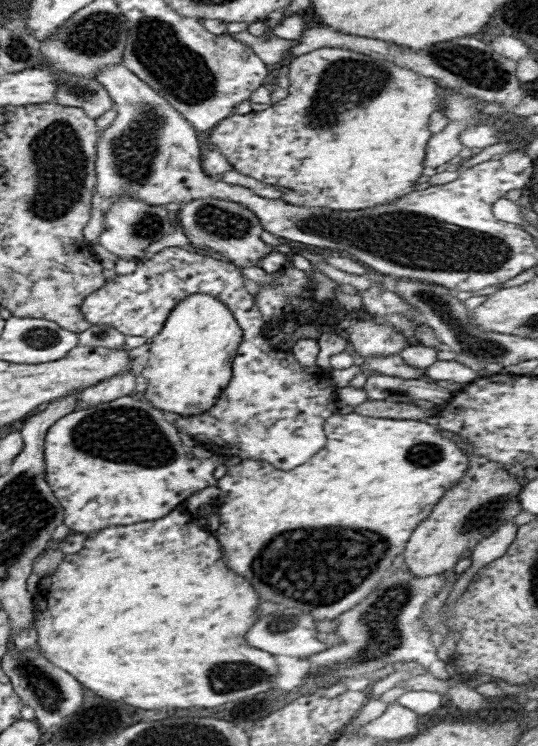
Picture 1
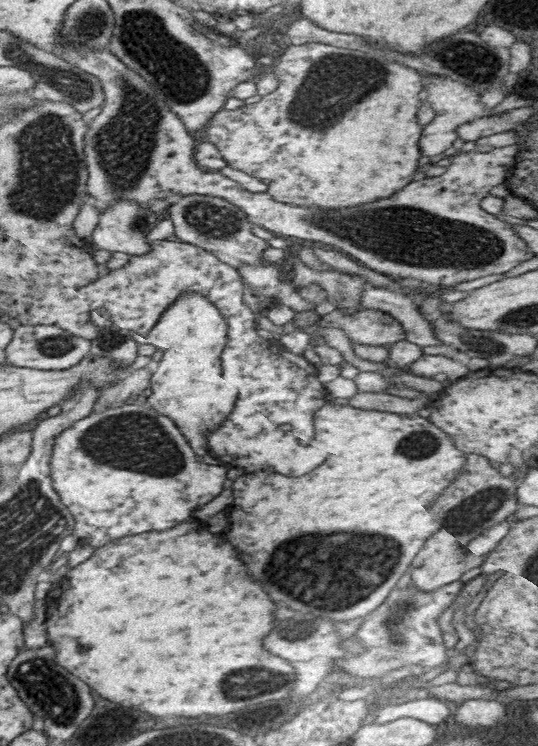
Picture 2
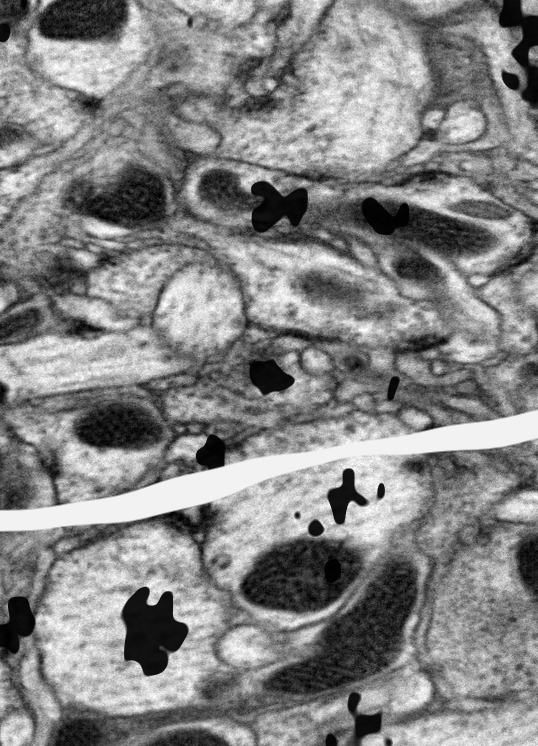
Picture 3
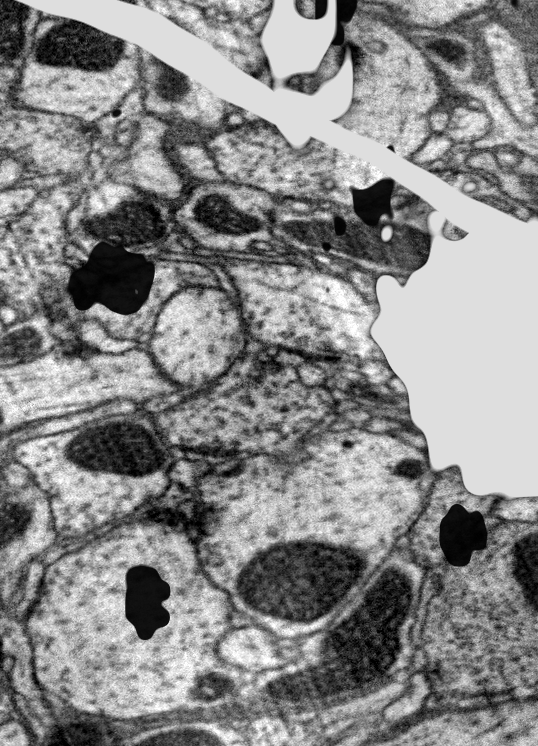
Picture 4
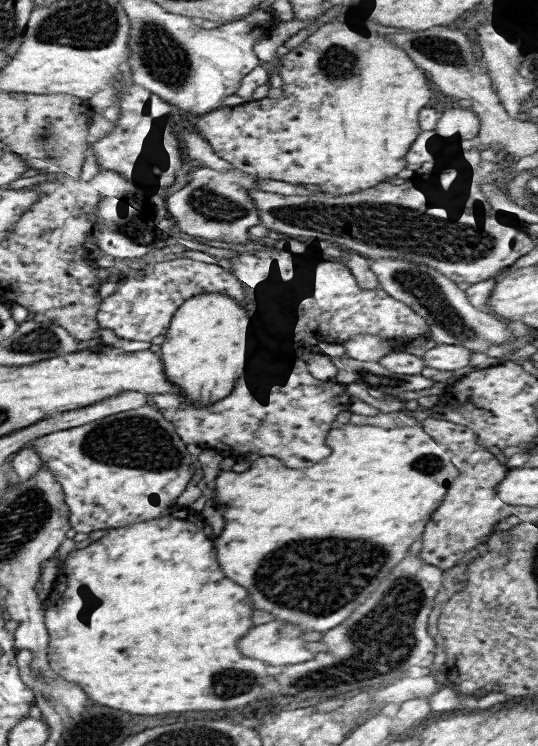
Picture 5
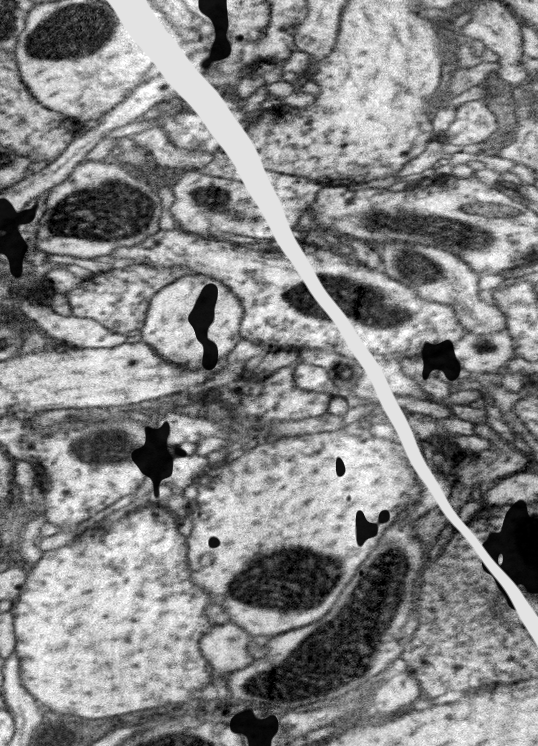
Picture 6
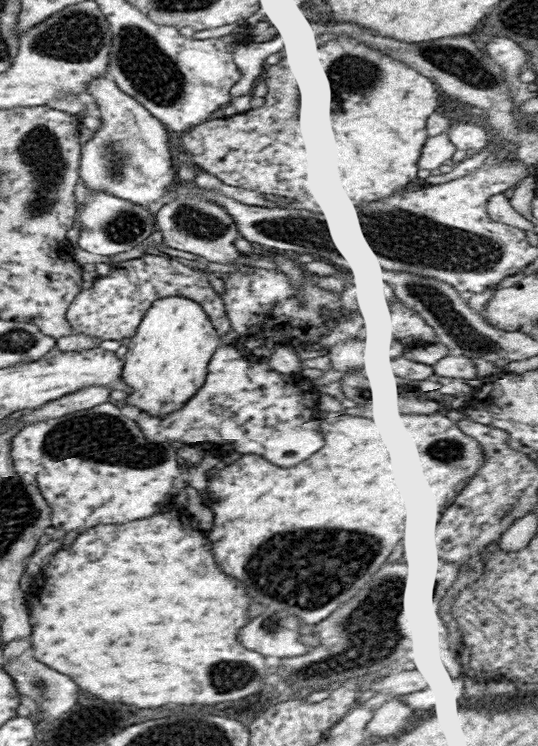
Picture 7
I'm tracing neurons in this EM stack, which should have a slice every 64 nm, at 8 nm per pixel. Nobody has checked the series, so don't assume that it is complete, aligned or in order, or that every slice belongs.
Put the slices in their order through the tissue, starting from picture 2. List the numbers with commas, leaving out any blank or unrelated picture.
2, 1, 7, 5, 4, 3, 6

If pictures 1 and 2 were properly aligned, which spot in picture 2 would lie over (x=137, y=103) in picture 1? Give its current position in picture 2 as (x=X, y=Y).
(x=127, y=96)

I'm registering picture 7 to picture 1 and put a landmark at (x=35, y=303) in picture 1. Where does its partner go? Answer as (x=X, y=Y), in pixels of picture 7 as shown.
(x=19, y=307)

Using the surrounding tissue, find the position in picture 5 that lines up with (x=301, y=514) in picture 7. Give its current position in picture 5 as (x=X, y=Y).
(x=313, y=521)

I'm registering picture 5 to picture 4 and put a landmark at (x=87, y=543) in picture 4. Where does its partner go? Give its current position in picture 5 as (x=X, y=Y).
(x=103, y=537)

